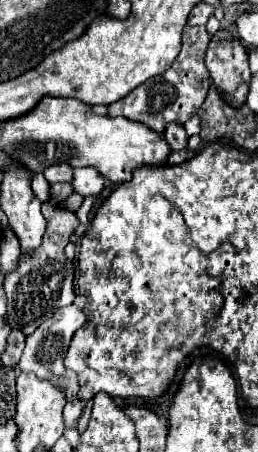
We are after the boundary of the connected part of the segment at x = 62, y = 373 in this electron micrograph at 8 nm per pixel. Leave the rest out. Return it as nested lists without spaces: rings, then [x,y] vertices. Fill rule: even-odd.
[[[68,305],[68,307],[62,307],[56,311],[56,315],[52,319],[46,319],[32,335],[26,337],[26,347],[24,347],[24,353],[22,353],[22,359],[18,363],[20,371],[24,373],[36,373],[40,375],[40,379],[48,379],[52,383],[58,383],[60,387],[64,387],[66,391],[66,407],[64,407],[64,421],[66,421],[66,427],[74,425],[80,415],[82,415],[82,403],[78,401],[78,375],[70,369],[64,367],[64,357],[66,357],[66,351],[68,351],[68,345],[70,345],[70,339],[72,335],[76,333],[76,329],[80,329],[82,325],[86,323],[86,317],[82,313],[80,307],[76,305]]]

